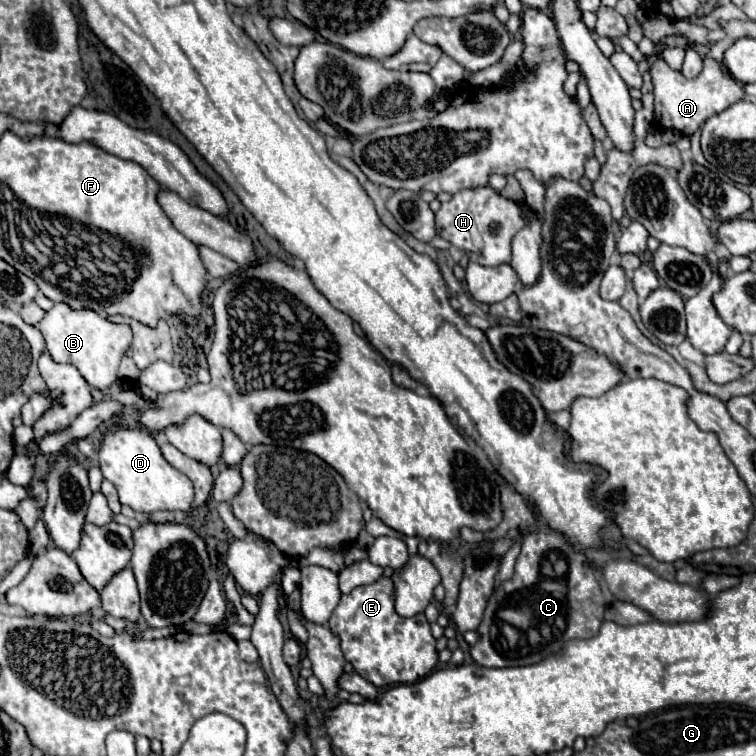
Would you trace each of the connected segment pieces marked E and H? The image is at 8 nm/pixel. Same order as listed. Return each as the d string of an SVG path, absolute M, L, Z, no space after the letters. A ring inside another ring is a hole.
M382 576L374 584L368 586L358 586L350 594L344 594L332 612L332 618L328 622L328 628L340 638L340 650L344 658L354 666L354 670L364 676L368 682L372 682L378 688L392 686L392 684L412 684L436 666L438 662L438 652L436 652L436 640L432 638L430 624L424 614L414 616L414 618L402 618L396 616L394 610L394 586L392 580Z
M486 186L462 190L454 194L450 202L444 202L442 208L436 212L436 230L450 244L458 246L460 250L466 250L466 256L472 262L478 262L482 266L500 266L510 262L510 242L516 236L516 232L522 230L526 224L530 224L534 218L538 218L540 222L544 220L536 212L530 210L526 212L518 202L508 200L498 192L494 192L490 186ZM492 222L500 224L498 234L490 232Z

